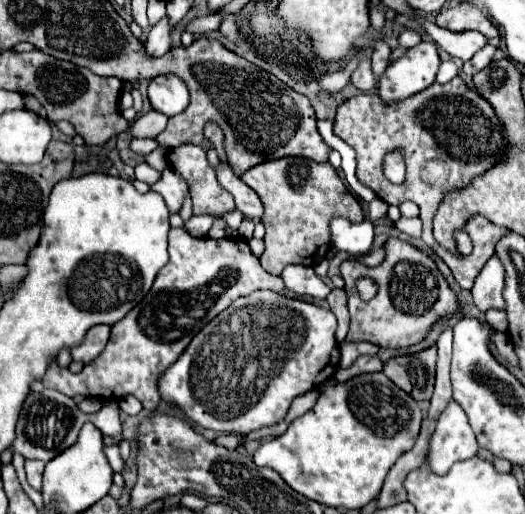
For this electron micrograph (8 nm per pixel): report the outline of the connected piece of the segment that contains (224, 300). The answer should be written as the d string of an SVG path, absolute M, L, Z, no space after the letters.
M171 228L167 266L161 268L153 288L139 306L111 328L111 340L105 350L85 364L79 374L73 374L69 368L61 368L57 360L51 360L41 384L69 394L71 398L91 396L105 400L133 394L143 408L153 412L161 398L157 388L159 378L207 322L229 308L239 296L249 296L255 290L281 292L283 288L281 278L263 270L259 258L251 254L245 240L193 238L185 228Z

